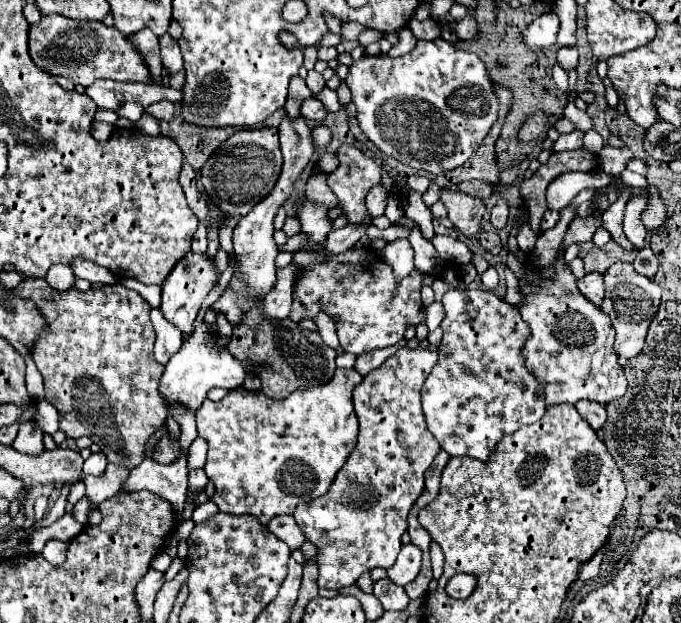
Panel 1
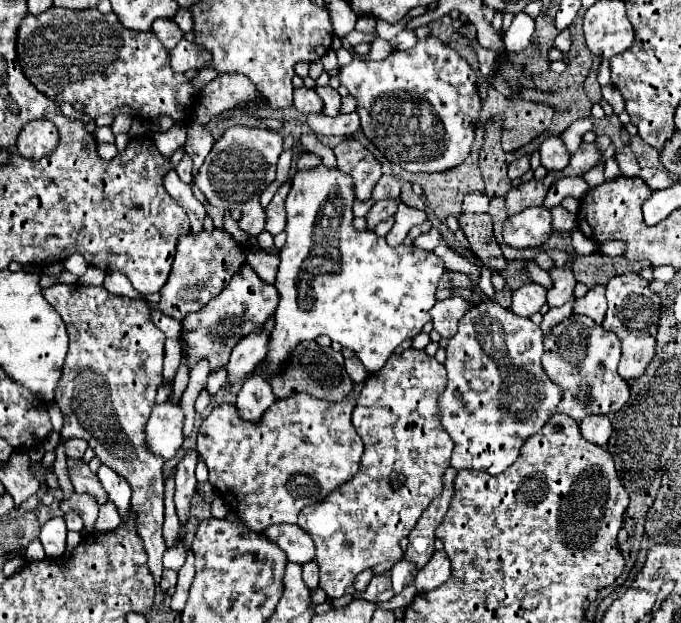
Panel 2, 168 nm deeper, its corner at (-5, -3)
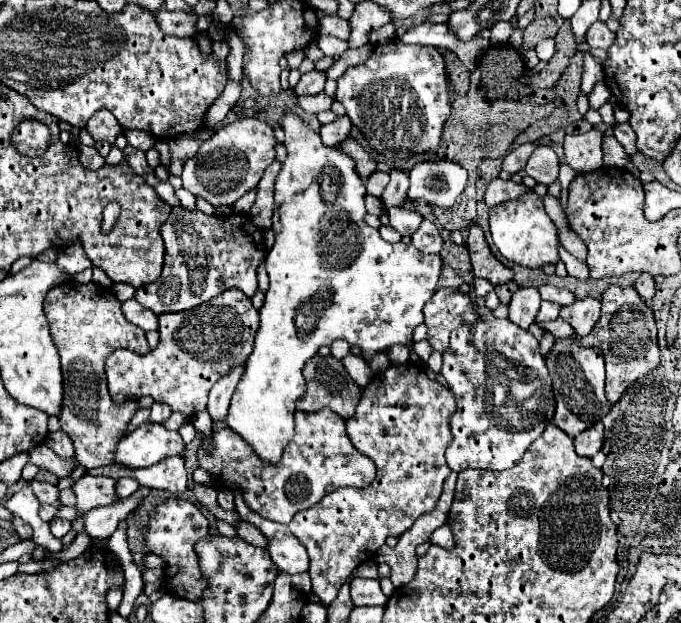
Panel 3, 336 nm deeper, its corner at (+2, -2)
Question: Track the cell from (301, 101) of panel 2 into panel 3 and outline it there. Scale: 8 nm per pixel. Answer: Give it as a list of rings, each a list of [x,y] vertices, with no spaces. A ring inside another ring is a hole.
[[[320,92],[320,94],[314,94],[314,96],[300,96],[298,98],[298,104],[302,106],[302,110],[312,112],[312,114],[330,110],[332,102],[334,102],[334,98],[330,98],[326,92]]]

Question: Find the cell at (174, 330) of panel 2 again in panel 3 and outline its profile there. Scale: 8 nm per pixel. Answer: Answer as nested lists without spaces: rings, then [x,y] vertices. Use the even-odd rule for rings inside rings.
[[[134,298],[122,302],[122,312],[128,318],[128,322],[140,326],[142,330],[156,330],[156,314],[140,306]]]

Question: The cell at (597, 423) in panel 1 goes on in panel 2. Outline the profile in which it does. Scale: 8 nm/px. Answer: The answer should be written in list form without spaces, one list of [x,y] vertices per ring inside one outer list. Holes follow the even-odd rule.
[[[591,415],[579,423],[579,429],[587,441],[605,445],[611,435],[611,421],[607,415]]]

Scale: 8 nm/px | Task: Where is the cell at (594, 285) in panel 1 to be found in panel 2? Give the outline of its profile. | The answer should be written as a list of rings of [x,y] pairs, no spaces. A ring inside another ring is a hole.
[[[593,287],[593,289],[589,289],[583,297],[579,297],[575,301],[575,307],[573,307],[573,313],[587,315],[587,317],[591,317],[597,323],[603,321],[605,311],[607,311],[605,287]]]

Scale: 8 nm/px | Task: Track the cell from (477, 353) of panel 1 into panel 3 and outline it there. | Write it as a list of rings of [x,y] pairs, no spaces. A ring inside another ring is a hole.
[[[478,318],[476,324],[464,324],[456,328],[452,332],[452,346],[444,352],[444,364],[440,374],[450,384],[450,390],[454,392],[458,402],[458,410],[450,422],[454,442],[446,450],[446,462],[452,472],[460,472],[466,468],[506,470],[524,456],[530,442],[542,436],[544,428],[552,422],[556,406],[552,380],[540,354],[538,340],[528,330],[522,330],[510,320]]]

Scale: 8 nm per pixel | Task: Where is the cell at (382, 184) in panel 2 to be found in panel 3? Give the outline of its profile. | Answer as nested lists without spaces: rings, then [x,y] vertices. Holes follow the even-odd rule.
[[[376,170],[376,172],[372,172],[372,174],[368,176],[368,180],[366,180],[366,190],[368,190],[368,194],[380,198],[380,194],[382,194],[384,188],[386,188],[386,184],[388,184],[388,172]]]

